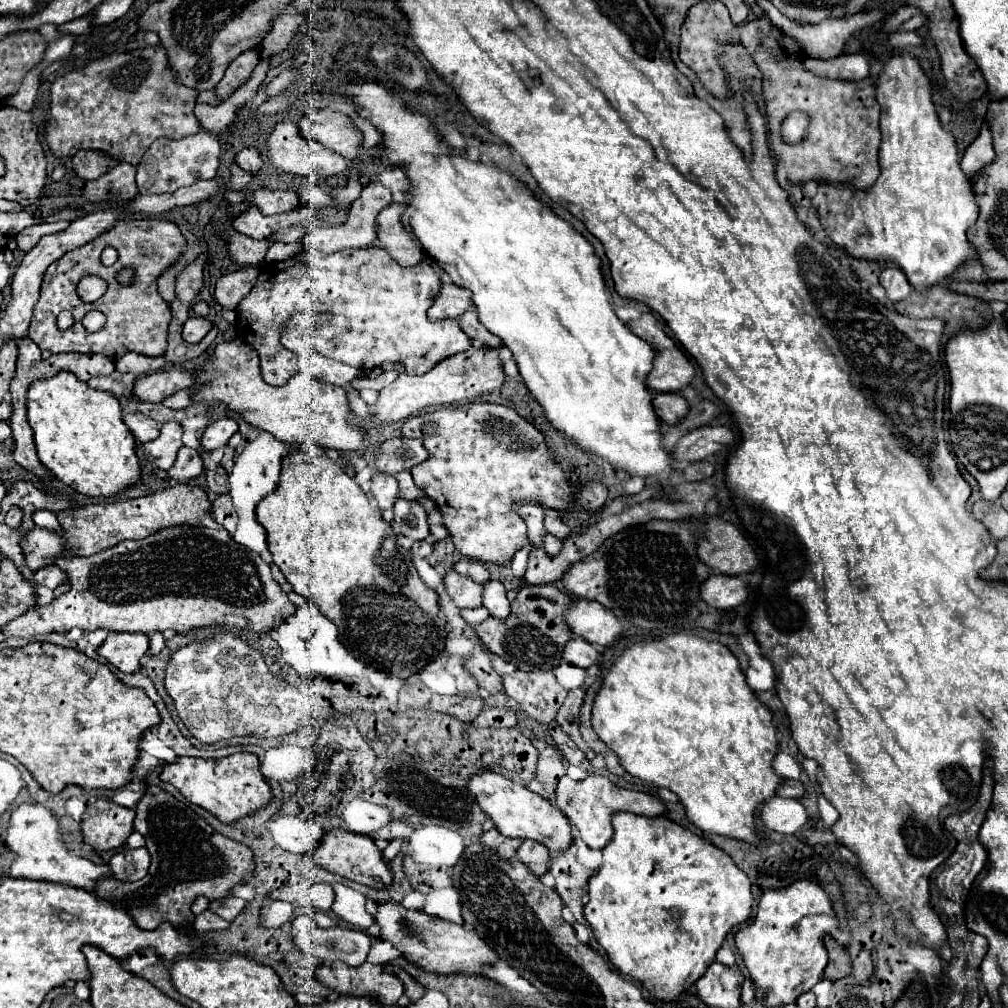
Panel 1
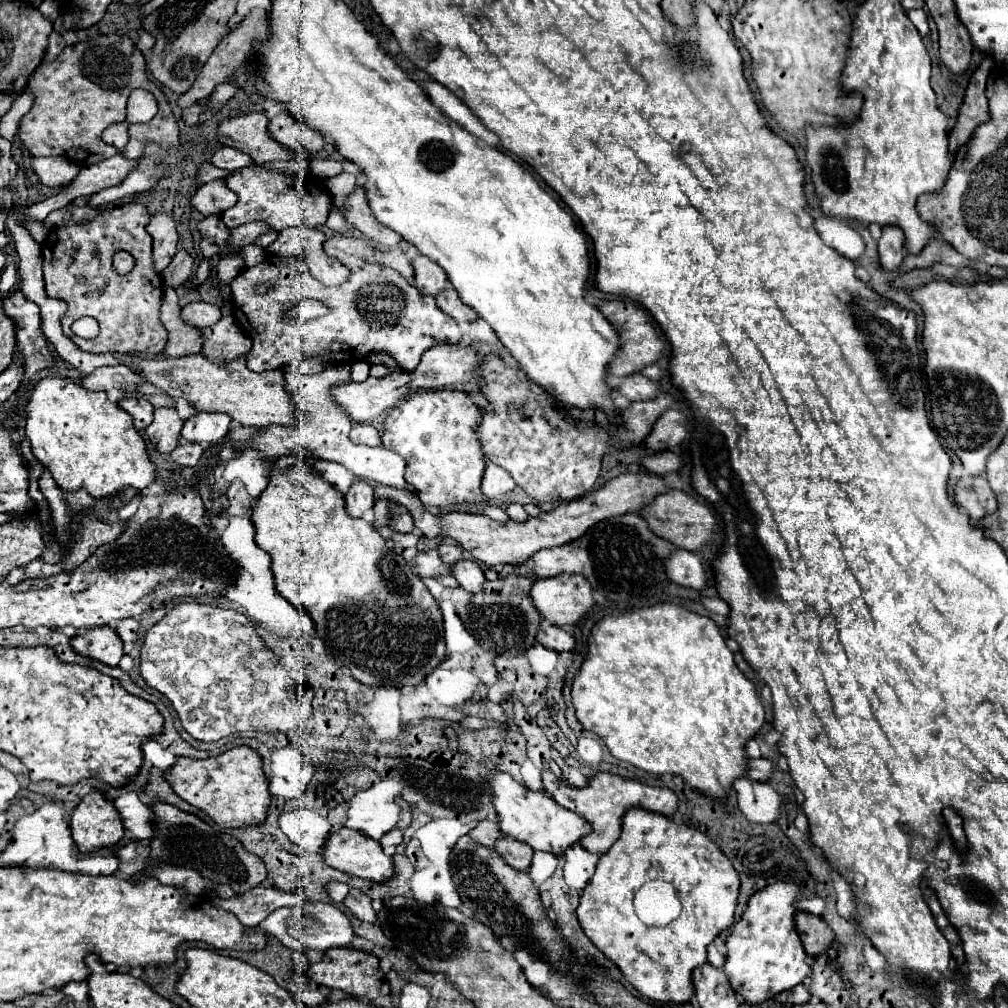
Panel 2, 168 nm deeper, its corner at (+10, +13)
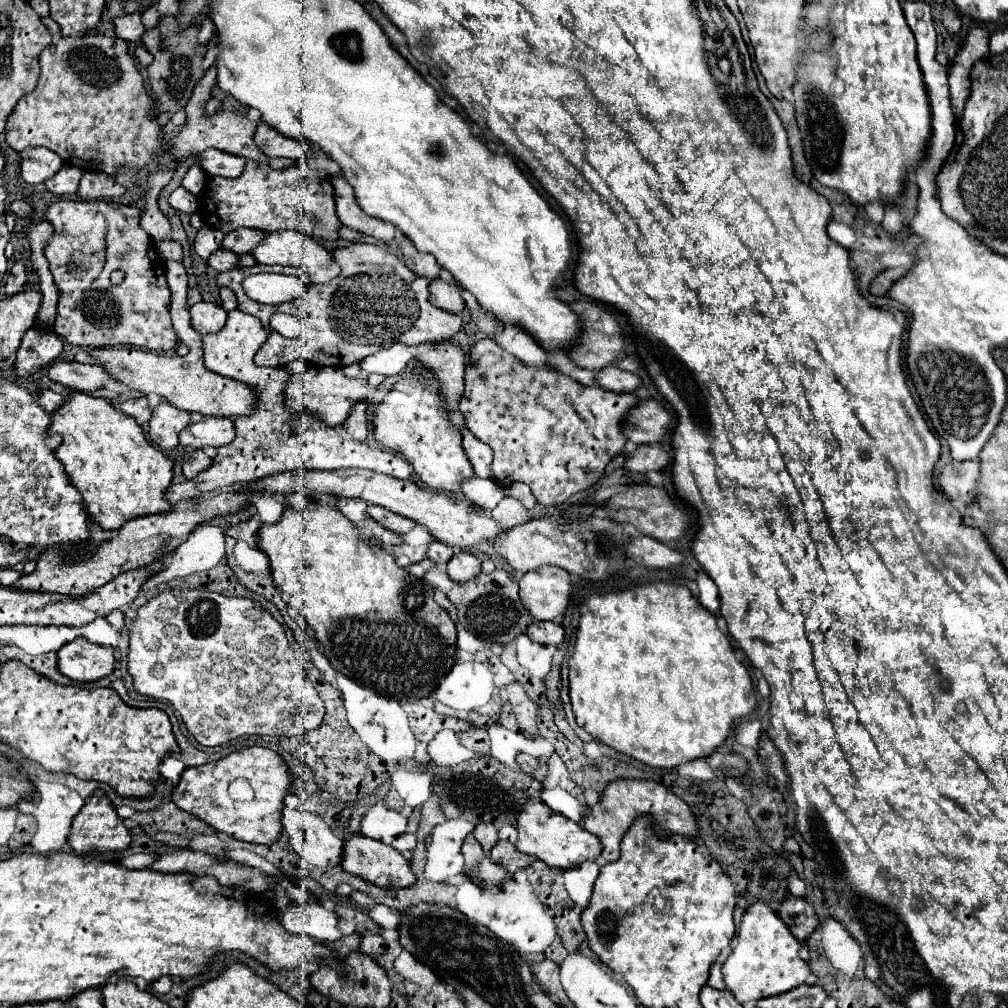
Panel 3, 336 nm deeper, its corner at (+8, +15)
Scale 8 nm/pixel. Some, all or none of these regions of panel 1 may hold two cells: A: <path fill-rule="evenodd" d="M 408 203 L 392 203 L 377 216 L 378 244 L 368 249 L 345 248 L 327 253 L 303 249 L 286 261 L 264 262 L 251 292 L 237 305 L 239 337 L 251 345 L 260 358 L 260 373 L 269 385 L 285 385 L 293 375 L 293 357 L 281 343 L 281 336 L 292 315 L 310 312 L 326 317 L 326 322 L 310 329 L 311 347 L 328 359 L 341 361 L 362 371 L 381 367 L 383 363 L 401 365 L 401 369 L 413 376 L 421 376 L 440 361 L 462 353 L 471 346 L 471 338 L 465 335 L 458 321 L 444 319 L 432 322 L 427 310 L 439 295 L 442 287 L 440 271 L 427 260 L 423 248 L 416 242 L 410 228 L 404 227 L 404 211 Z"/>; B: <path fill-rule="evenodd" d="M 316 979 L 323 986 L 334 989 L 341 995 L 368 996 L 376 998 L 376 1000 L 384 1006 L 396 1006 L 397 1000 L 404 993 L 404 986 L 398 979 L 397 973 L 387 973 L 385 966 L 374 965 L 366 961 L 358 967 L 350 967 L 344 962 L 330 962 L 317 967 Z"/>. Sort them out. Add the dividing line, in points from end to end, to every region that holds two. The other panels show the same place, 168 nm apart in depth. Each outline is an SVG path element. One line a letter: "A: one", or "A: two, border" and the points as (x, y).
A: two, border (378, 244), (402, 266), (411, 266), (424, 258), (426, 259)
B: one

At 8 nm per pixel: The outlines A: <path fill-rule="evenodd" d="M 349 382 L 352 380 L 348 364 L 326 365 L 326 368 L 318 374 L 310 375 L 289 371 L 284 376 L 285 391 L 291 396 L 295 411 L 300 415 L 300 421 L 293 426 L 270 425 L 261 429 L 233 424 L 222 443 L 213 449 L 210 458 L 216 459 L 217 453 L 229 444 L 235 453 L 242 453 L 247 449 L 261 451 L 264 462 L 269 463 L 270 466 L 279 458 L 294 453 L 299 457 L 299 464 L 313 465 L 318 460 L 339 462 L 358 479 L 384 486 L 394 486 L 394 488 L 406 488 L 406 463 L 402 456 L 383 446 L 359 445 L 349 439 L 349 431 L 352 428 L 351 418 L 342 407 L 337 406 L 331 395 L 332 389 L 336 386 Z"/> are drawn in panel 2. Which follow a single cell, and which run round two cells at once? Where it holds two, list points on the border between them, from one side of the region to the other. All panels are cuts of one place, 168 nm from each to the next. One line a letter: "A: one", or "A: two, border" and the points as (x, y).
A: one

